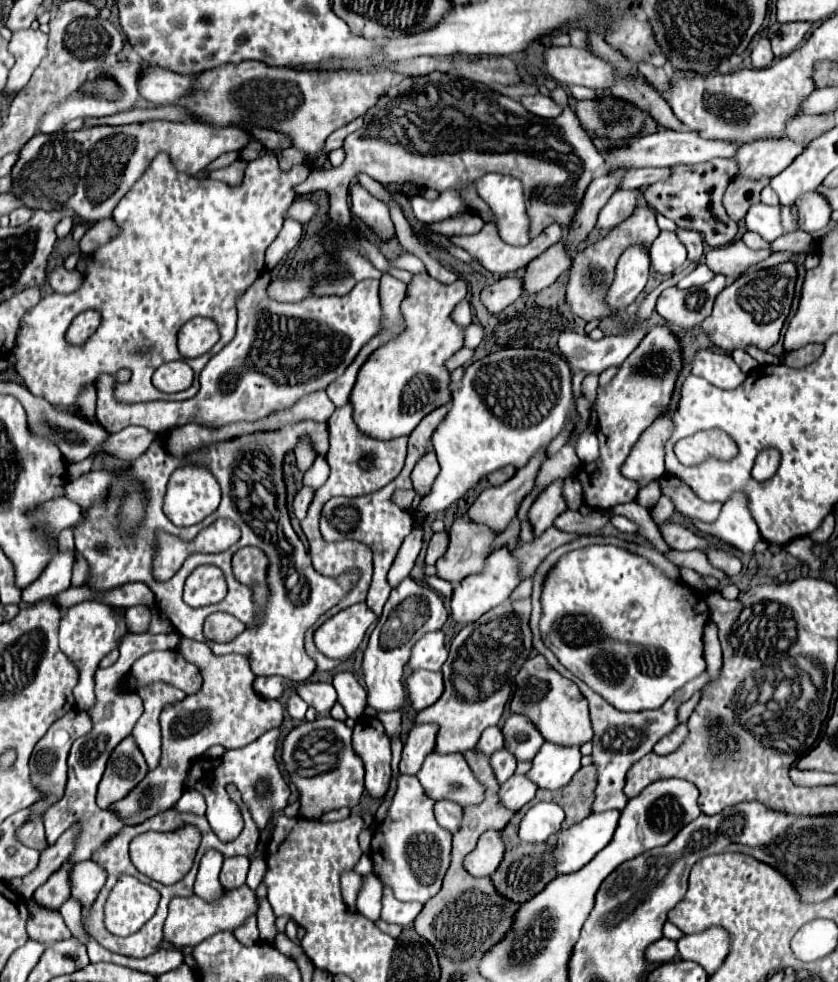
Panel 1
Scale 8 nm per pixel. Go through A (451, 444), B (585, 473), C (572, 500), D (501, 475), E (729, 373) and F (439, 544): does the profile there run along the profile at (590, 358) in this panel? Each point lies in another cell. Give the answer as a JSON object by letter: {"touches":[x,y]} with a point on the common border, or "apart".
{"A":{"touches":[567,361]},"B":{"touches":[634,349]},"C":"apart","D":"apart","E":"apart","F":"apart"}

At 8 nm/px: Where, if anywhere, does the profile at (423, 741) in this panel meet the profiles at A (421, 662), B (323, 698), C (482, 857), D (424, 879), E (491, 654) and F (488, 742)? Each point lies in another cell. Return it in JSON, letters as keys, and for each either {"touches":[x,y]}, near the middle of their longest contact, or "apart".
{"A":"apart","B":"apart","C":"apart","D":{"touches":[409,774]},"E":{"touches":[436,731]},"F":"apart"}

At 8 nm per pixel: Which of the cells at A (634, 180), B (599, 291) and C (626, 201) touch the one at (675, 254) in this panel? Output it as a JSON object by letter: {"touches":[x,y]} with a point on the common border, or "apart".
{"A":"apart","B":{"touches":[654,239]},"C":"apart"}

